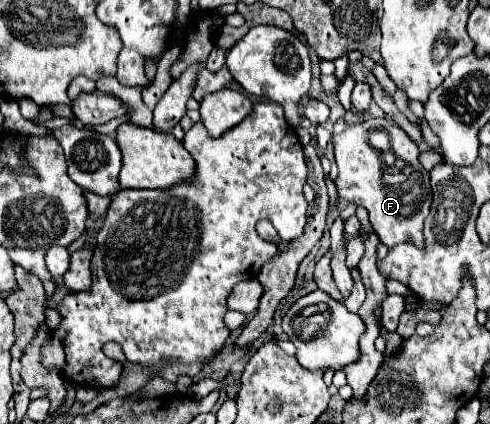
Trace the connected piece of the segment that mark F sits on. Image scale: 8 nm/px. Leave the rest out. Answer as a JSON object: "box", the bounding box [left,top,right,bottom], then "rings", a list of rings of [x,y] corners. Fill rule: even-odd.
{"box":[334,119,432,249],"rings":[[[370,119],[358,125],[350,125],[344,133],[334,135],[334,153],[338,163],[338,201],[352,201],[356,205],[364,205],[370,213],[370,223],[380,237],[380,241],[392,249],[398,243],[414,243],[416,247],[424,245],[422,225],[430,211],[432,189],[430,189],[430,173],[418,161],[416,143],[396,125],[396,123],[378,123],[378,119]],[[376,129],[384,129],[390,137],[392,153],[396,157],[396,165],[390,169],[382,163],[380,151],[374,149],[370,141],[370,133]]]}

